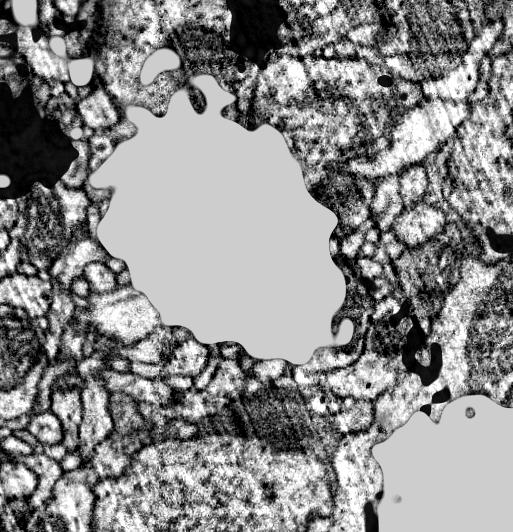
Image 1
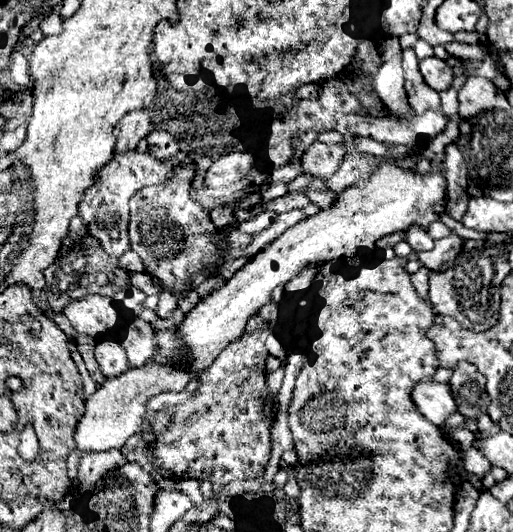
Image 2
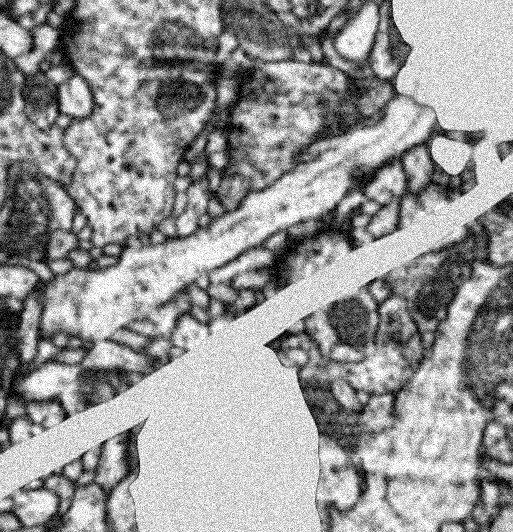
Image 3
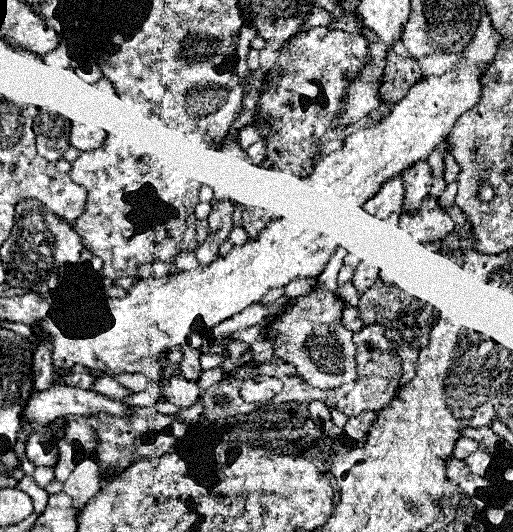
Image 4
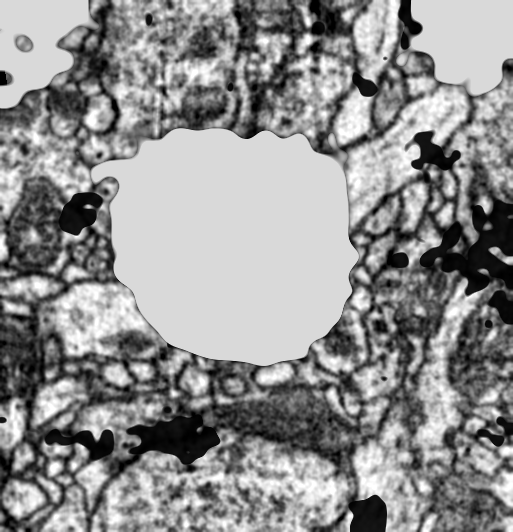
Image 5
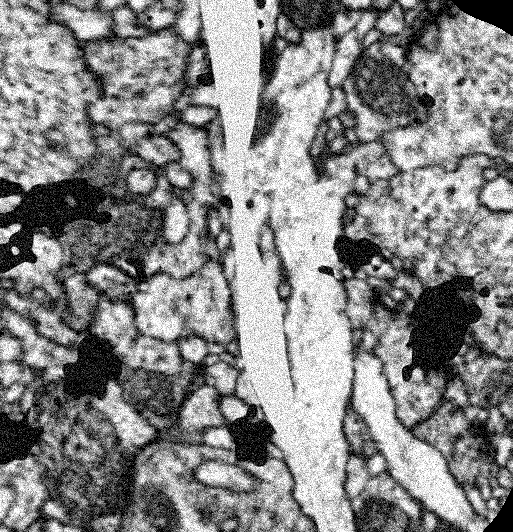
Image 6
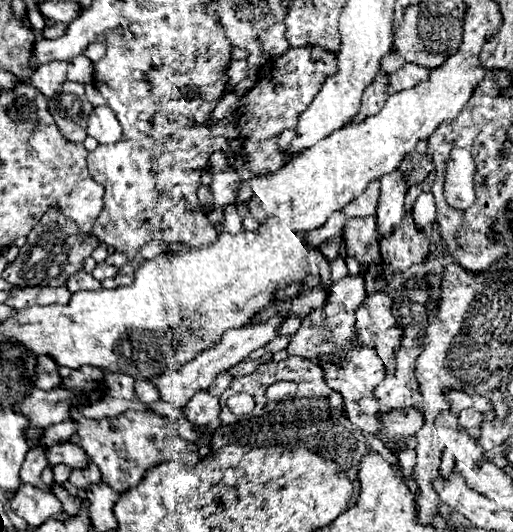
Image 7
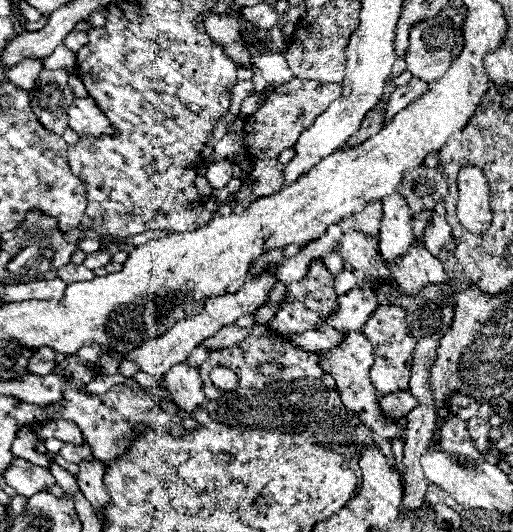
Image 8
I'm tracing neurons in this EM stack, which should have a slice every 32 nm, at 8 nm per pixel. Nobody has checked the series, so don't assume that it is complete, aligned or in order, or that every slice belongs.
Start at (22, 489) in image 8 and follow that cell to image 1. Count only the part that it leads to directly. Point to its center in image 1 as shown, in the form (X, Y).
(12, 481)

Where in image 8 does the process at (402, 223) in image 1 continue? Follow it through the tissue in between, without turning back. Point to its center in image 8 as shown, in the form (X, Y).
(422, 269)

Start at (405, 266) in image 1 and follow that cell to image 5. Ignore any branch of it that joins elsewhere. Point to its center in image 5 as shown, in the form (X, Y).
(419, 300)

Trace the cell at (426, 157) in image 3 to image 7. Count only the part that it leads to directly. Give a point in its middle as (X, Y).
(390, 211)

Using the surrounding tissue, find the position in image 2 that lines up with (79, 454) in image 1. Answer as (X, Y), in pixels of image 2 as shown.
(400, 53)

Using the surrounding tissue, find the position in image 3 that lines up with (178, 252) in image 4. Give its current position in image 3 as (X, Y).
(161, 221)

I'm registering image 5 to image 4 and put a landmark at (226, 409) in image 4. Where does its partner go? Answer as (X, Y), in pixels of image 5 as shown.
(239, 395)

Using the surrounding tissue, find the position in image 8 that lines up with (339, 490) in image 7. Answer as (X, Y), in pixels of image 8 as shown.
(342, 481)

